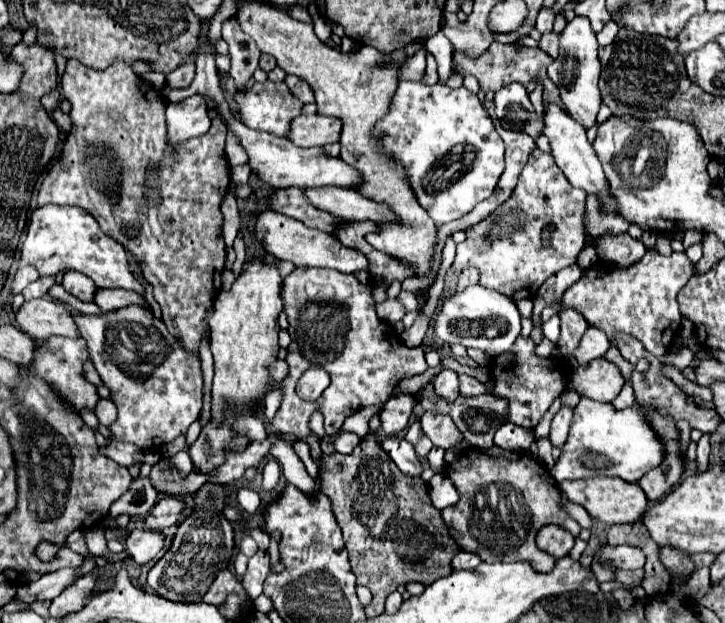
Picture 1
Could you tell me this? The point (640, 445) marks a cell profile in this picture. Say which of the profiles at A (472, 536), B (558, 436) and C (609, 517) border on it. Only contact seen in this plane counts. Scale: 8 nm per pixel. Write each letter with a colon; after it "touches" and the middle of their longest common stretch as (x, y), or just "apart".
A: touches (553, 477)
B: touches (569, 430)
C: touches (599, 476)

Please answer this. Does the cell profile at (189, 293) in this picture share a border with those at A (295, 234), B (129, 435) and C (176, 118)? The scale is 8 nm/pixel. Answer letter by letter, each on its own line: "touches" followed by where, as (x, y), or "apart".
A: apart
B: touches (173, 337)
C: touches (185, 140)

